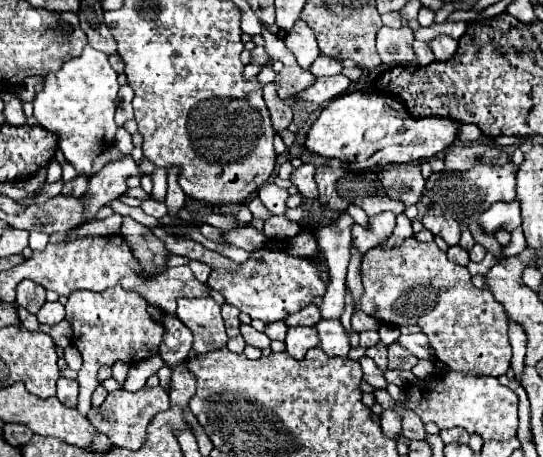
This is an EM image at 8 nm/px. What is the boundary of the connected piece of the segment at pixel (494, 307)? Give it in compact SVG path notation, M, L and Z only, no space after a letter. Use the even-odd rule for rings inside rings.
M410 237L390 249L384 247L372 249L362 259L360 275L362 275L364 293L358 301L358 307L366 315L376 317L380 323L390 323L396 327L418 325L432 341L436 359L444 361L450 369L462 373L476 371L478 375L500 377L510 367L512 349L508 341L508 319L504 307L492 295L488 295L486 289L476 289L472 285L472 275L468 273L468 269L450 263L446 259L446 253L440 251L434 241L420 243L414 237Z

